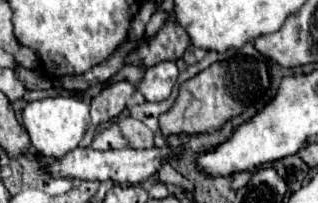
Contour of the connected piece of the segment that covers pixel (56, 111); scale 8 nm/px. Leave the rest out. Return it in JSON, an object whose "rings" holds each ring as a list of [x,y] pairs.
{"rings":[[[55,96],[29,102],[23,110],[23,126],[29,132],[33,148],[45,158],[63,158],[69,150],[77,148],[85,130],[89,128],[89,104],[71,96]]]}

